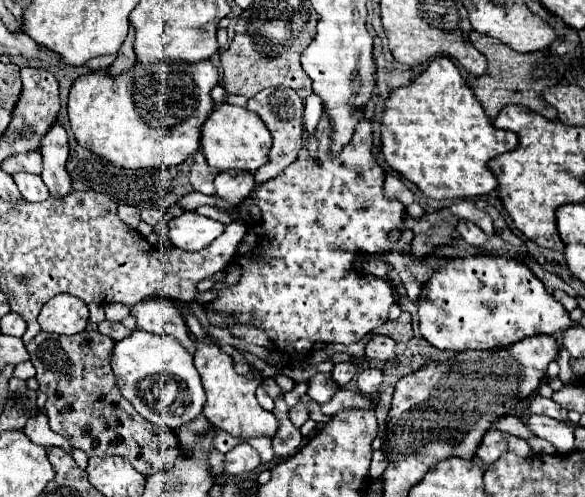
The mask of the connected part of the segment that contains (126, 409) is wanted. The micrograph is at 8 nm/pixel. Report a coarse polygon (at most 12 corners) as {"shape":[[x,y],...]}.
{"shape":[[99,331],[29,345],[55,433],[143,473],[181,455],[173,429],[119,395]]}

